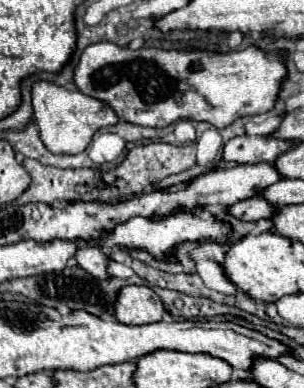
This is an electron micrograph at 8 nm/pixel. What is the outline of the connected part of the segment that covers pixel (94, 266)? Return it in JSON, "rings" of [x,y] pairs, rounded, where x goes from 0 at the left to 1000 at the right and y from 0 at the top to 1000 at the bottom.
{"rings":[[[273,631],[273,642],[260,642],[260,652],[247,652],[247,673],[260,688],[273,688],[306,714],[319,714],[319,719],[352,714],[352,698],[345,698],[352,657],[326,637]]]}

